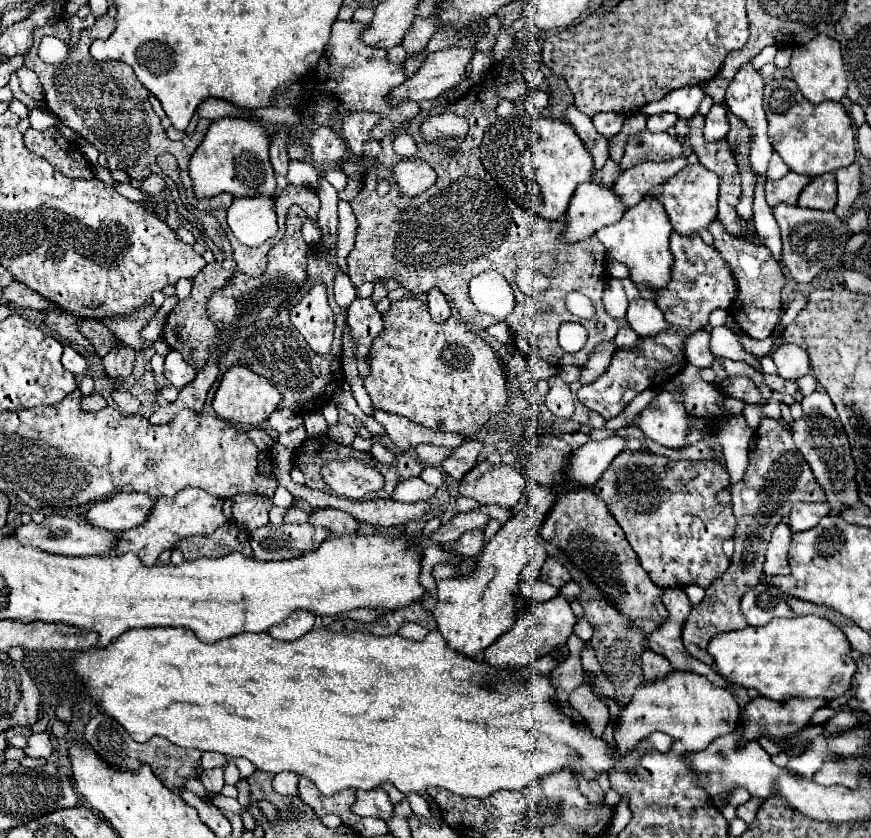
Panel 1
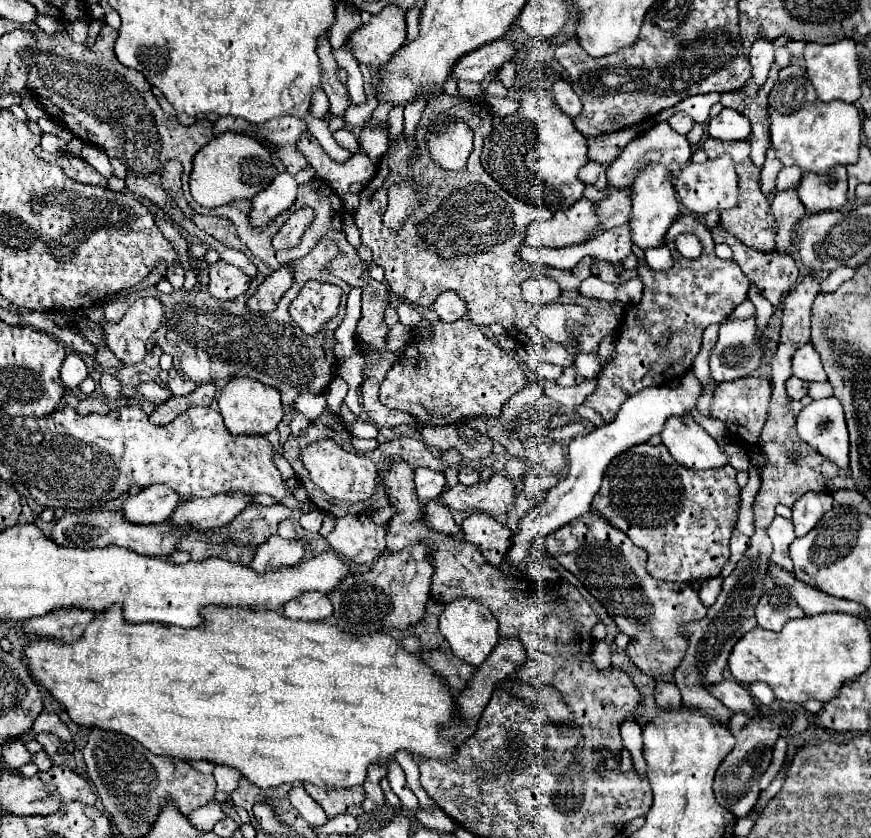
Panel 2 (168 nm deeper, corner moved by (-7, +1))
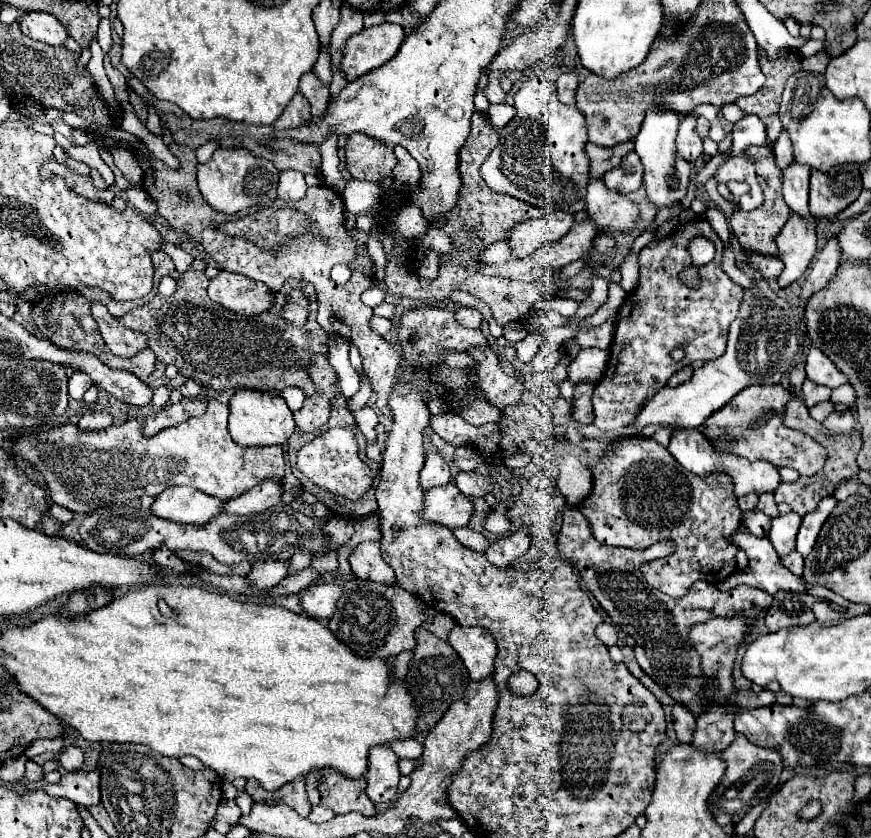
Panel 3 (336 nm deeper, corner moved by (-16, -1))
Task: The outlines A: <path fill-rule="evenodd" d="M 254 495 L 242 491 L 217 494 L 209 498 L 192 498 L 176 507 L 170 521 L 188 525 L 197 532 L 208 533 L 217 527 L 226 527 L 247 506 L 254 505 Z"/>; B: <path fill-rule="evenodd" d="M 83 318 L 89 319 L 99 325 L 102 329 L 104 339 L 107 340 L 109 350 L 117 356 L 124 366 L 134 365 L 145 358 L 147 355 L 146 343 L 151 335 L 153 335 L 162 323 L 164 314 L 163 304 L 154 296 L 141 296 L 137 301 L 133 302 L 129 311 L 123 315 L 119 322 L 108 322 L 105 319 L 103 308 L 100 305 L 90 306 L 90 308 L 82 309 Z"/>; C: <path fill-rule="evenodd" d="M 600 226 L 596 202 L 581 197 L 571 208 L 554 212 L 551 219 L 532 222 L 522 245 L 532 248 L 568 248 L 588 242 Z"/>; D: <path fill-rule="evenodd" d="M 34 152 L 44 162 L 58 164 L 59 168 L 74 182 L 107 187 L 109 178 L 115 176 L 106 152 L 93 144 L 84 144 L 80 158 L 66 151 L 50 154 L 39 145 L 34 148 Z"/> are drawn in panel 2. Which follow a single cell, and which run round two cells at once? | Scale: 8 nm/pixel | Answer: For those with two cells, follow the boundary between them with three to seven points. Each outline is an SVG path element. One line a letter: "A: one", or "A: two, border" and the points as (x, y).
A: one
B: one
C: one
D: two, border (80, 158), (82, 157), (107, 180)

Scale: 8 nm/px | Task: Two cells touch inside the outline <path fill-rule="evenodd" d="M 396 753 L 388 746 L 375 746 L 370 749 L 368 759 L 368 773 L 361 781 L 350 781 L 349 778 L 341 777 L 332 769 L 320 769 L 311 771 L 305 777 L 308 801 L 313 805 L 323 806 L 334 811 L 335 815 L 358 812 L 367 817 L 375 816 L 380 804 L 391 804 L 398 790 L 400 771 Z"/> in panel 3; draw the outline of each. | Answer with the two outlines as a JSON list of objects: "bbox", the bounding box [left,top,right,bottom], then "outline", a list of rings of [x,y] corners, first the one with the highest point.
[{"bbox":[365,746,400,808],"outline":[[[375,746],[370,749],[368,773],[365,775],[365,793],[378,808],[380,804],[391,804],[398,790],[400,771],[396,753],[388,746]]]},{"bbox":[305,769,378,817],"outline":[[[320,769],[307,774],[305,782],[308,801],[334,811],[335,815],[358,812],[371,817],[378,812],[365,793],[365,778],[350,781],[332,769]]]}]

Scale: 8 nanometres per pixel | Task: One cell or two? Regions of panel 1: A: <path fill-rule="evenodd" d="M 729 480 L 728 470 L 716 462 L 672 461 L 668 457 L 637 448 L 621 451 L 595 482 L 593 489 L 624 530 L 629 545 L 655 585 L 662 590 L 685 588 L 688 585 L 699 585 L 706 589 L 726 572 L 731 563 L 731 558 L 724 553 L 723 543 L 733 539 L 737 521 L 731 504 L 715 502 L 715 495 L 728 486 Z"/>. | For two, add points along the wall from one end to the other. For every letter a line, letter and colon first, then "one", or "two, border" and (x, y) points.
A: one

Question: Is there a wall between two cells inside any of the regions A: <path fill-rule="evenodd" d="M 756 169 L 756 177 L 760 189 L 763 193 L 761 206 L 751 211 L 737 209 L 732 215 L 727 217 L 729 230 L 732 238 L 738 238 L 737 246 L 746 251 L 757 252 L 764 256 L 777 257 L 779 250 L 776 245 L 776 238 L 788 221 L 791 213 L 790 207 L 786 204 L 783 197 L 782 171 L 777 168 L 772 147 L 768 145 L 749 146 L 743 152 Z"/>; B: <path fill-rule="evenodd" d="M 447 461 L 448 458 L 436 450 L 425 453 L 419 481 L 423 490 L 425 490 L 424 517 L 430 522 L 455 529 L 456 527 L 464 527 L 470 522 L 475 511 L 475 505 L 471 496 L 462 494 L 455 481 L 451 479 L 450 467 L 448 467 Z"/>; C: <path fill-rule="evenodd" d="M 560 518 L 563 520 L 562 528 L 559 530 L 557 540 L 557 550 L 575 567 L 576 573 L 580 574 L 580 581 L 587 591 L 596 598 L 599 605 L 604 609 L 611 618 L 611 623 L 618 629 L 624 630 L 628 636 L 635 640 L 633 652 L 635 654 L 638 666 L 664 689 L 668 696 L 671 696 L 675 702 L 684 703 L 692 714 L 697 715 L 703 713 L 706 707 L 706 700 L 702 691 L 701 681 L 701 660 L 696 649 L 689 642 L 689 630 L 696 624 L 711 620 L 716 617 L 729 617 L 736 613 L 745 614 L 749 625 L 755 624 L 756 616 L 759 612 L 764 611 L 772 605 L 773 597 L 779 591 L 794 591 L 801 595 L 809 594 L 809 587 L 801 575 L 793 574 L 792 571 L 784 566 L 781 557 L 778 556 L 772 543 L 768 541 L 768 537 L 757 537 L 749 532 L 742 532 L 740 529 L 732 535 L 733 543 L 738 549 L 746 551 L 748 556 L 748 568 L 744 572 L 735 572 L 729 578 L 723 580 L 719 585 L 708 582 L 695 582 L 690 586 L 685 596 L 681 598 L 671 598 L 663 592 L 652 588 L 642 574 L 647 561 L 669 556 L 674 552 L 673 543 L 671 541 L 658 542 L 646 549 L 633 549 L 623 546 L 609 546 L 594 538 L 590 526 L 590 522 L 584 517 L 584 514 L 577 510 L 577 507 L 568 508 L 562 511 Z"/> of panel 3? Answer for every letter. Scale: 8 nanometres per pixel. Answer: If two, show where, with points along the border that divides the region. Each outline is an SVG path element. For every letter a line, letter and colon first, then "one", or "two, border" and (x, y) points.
A: one
B: two, border (451, 479), (446, 485), (436, 485), (425, 491)
C: two, border (717, 586), (724, 590), (740, 583), (745, 583), (759, 587), (773, 596)

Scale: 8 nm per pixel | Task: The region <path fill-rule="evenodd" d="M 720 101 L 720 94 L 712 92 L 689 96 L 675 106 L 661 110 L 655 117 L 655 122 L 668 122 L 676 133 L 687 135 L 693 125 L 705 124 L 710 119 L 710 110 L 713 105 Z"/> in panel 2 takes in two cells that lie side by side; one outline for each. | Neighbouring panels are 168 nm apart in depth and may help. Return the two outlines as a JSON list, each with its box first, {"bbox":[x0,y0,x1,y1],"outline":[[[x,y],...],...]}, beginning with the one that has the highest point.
[{"bbox":[655,92,720,124],"outline":[[[712,92],[710,94],[701,94],[695,96],[689,96],[685,98],[675,106],[661,110],[655,117],[655,122],[668,122],[671,116],[679,112],[688,114],[693,121],[698,124],[705,124],[710,119],[710,110],[713,105],[720,101],[720,94],[718,92]]]},{"bbox":[668,113,696,135],"outline":[[[677,113],[674,116],[671,116],[668,120],[669,126],[675,130],[676,133],[681,135],[687,135],[687,133],[692,130],[693,125],[696,124],[695,121],[685,113]]]}]

